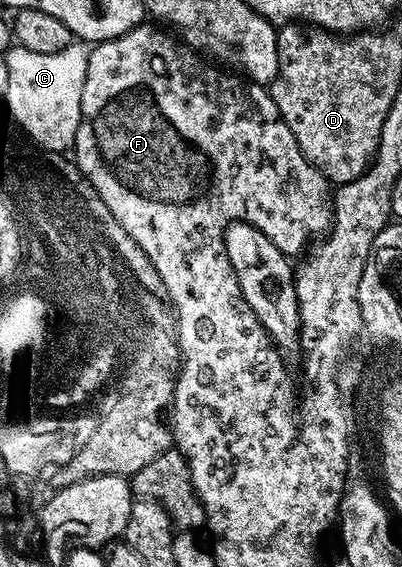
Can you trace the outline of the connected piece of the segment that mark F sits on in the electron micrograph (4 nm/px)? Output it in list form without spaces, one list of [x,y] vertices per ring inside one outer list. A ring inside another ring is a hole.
[[[139,25],[123,36],[96,43],[89,50],[87,76],[83,80],[81,123],[71,147],[71,154],[75,159],[76,169],[78,166],[82,176],[85,177],[84,181],[102,198],[107,208],[113,210],[115,219],[150,260],[157,273],[156,281],[164,285],[164,293],[173,294],[173,298],[176,299],[181,312],[181,329],[178,330],[180,364],[174,381],[173,398],[185,398],[185,394],[189,394],[189,398],[197,398],[197,386],[193,386],[193,390],[181,390],[179,382],[185,382],[185,378],[201,382],[201,374],[209,374],[209,370],[213,370],[213,374],[217,374],[217,370],[221,370],[221,374],[233,374],[233,370],[237,370],[237,362],[245,362],[245,354],[241,354],[245,346],[249,346],[249,350],[257,346],[257,358],[261,358],[261,346],[265,346],[265,350],[273,349],[273,342],[268,332],[259,324],[258,318],[243,300],[238,278],[231,268],[230,257],[225,254],[225,229],[232,222],[246,222],[259,232],[263,232],[263,236],[267,236],[267,240],[271,240],[271,244],[275,244],[275,248],[282,250],[286,256],[304,255],[310,243],[330,229],[333,220],[331,186],[303,156],[295,136],[291,136],[291,128],[287,128],[275,100],[264,85],[250,82],[236,73],[226,72],[210,64],[200,53],[194,52],[176,37],[168,38],[164,34],[166,33],[164,29],[153,26]]]

